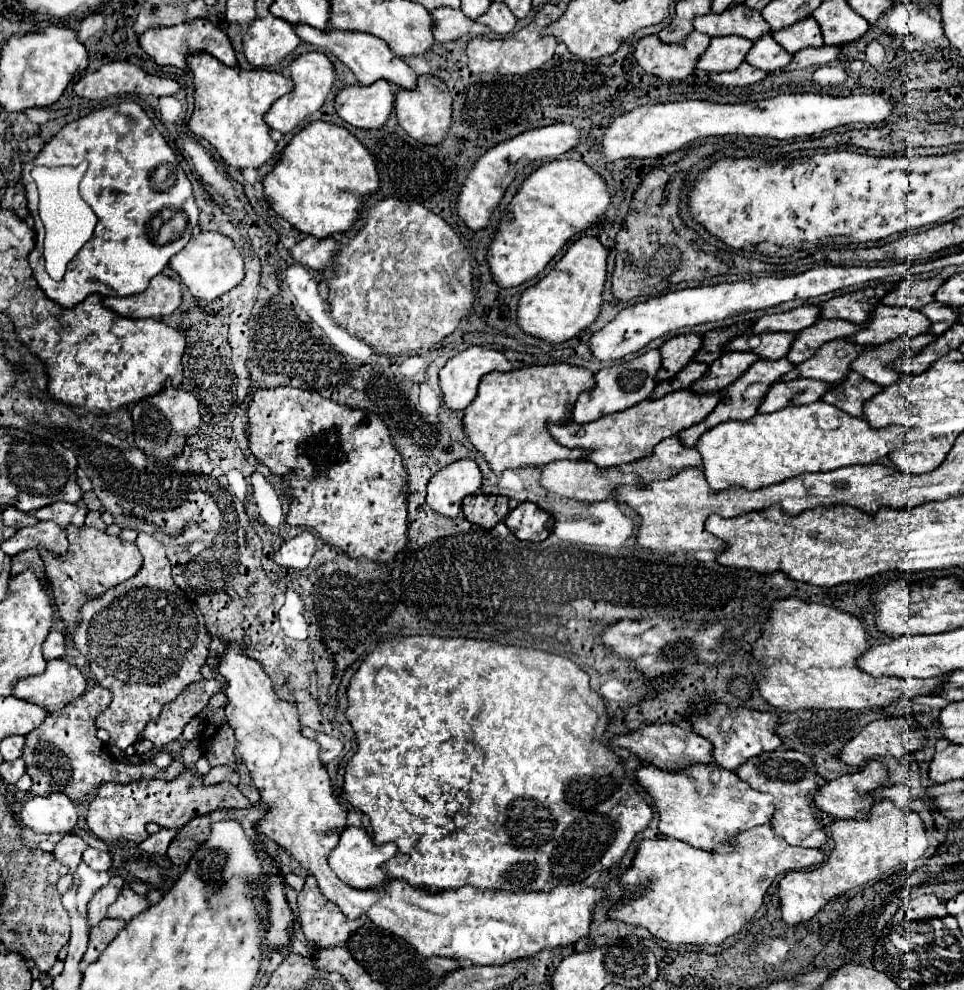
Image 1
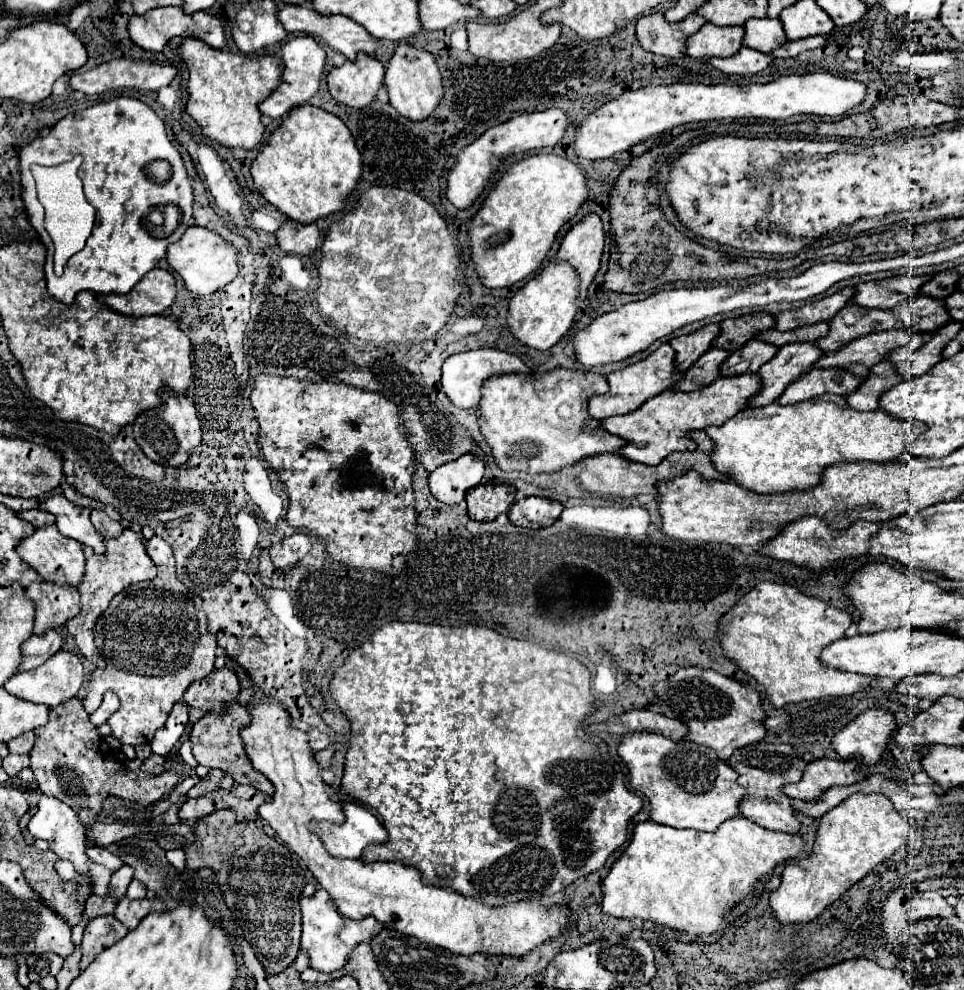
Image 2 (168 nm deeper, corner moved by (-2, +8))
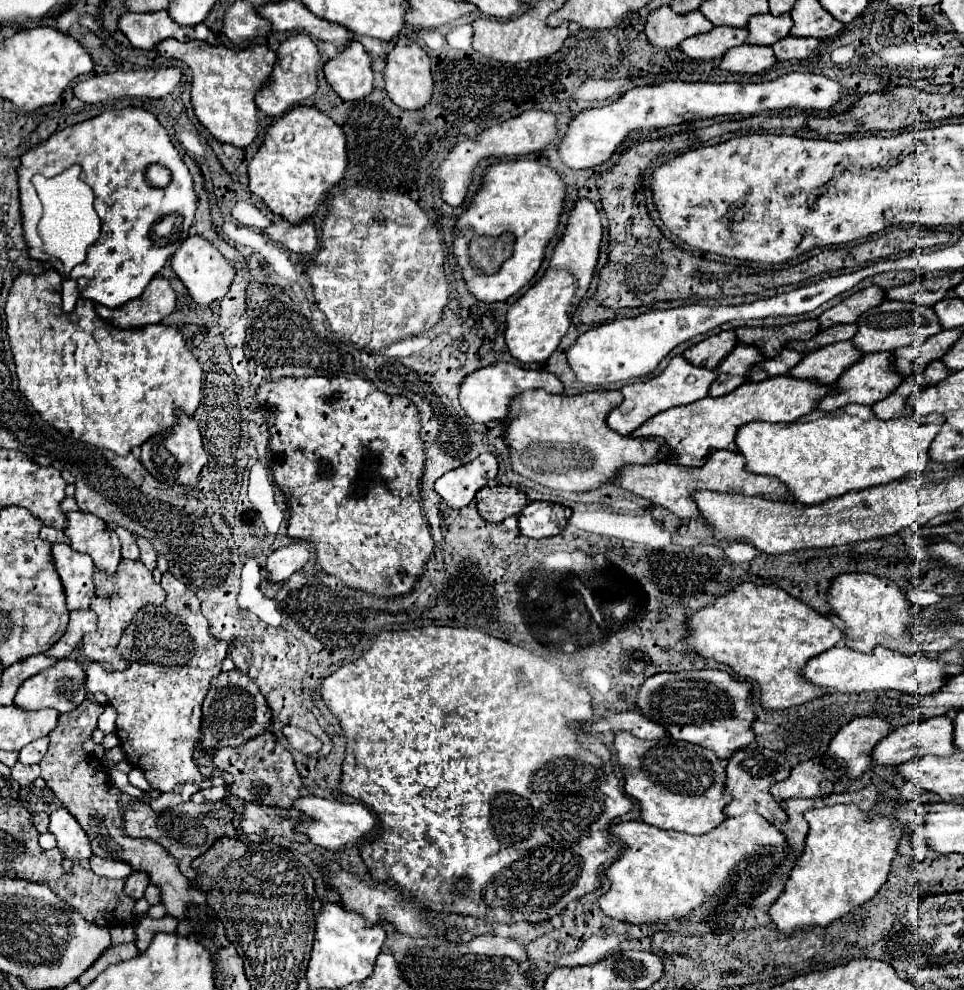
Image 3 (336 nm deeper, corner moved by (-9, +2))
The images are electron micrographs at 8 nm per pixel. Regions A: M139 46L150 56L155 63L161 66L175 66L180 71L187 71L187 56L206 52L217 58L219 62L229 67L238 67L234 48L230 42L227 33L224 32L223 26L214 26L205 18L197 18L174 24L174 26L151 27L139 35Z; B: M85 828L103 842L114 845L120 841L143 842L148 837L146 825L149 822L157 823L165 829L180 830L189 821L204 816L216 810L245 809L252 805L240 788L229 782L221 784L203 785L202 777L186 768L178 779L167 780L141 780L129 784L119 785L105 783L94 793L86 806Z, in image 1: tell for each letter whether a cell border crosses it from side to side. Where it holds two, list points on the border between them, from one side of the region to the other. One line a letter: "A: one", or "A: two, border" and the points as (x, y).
A: one
B: one

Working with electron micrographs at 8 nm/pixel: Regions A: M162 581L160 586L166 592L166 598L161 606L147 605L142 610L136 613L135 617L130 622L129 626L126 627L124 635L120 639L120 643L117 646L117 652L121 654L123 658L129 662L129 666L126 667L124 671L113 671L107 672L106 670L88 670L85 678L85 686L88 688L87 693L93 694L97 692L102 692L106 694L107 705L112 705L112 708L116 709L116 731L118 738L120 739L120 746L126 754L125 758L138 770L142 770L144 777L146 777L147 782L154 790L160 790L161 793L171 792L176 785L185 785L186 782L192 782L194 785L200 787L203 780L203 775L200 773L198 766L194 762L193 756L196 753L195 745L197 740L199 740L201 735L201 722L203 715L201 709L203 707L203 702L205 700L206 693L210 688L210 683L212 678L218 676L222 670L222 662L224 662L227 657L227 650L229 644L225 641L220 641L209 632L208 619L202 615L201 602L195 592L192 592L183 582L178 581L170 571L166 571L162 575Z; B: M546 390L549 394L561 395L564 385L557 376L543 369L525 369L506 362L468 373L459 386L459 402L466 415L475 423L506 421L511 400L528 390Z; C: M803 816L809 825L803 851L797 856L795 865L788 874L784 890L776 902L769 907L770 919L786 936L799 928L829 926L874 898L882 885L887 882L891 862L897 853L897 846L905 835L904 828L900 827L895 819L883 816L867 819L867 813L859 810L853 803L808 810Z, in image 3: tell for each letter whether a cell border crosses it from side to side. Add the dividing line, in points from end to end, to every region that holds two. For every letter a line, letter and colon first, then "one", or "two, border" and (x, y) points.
A: one
B: one
C: one

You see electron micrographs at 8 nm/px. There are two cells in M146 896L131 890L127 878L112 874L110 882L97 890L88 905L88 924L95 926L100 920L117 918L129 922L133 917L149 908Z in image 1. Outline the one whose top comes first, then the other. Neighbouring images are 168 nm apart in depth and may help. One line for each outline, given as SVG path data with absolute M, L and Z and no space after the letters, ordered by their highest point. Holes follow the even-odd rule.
M113 873L110 882L97 890L88 905L88 924L90 926L95 926L100 920L107 917L109 906L120 896L121 889L124 888L127 881L127 878L123 879Z
M127 881L124 888L121 889L120 896L109 906L107 917L121 919L126 923L137 914L145 912L149 905L147 897L133 892L129 881Z

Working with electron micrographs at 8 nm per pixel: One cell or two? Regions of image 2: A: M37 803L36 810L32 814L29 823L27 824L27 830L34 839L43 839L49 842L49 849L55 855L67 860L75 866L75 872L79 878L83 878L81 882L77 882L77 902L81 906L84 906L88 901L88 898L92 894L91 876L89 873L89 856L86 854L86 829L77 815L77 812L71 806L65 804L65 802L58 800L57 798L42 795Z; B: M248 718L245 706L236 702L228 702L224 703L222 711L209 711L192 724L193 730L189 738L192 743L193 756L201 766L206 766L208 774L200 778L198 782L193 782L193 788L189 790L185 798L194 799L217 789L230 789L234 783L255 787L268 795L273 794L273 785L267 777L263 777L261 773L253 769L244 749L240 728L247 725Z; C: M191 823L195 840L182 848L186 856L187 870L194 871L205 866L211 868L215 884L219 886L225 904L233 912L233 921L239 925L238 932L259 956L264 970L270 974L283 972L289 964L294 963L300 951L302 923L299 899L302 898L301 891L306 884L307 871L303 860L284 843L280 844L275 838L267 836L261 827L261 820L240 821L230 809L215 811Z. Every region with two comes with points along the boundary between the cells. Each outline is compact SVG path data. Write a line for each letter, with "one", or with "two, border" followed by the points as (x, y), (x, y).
A: one
B: two, border (208, 769), (216, 767), (225, 771), (234, 782)
C: one

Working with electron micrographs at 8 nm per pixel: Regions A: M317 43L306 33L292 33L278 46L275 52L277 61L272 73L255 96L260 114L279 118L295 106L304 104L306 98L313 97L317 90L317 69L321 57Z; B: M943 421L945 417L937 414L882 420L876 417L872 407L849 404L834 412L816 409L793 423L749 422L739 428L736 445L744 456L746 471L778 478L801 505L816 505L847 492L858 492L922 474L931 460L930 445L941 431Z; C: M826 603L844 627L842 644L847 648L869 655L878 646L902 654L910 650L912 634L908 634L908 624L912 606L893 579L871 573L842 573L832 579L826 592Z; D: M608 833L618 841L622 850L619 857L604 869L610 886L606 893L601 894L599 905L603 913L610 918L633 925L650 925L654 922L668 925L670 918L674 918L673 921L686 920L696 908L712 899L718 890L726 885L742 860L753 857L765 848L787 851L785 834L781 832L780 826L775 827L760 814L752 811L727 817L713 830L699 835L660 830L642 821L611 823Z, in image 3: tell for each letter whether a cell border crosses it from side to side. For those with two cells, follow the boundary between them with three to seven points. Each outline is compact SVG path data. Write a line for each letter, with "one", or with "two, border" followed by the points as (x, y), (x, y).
A: one
B: one
C: one
D: one

